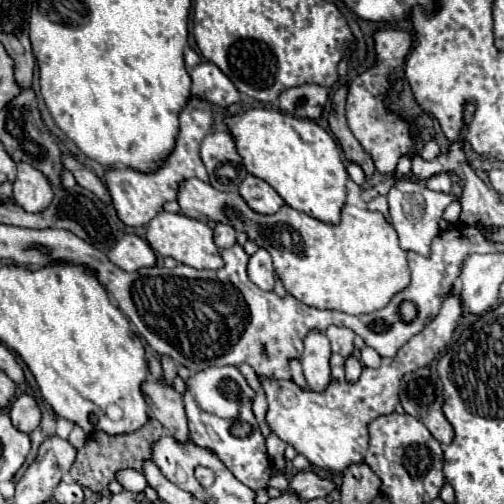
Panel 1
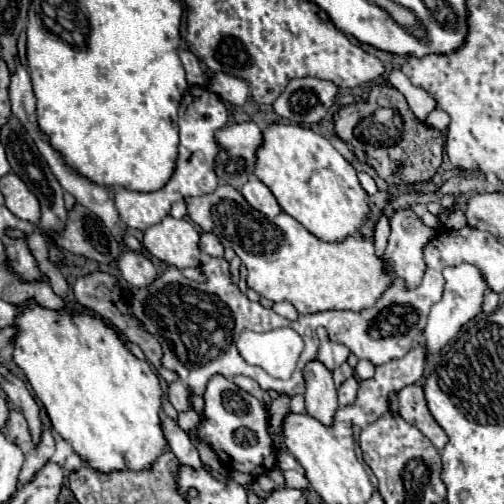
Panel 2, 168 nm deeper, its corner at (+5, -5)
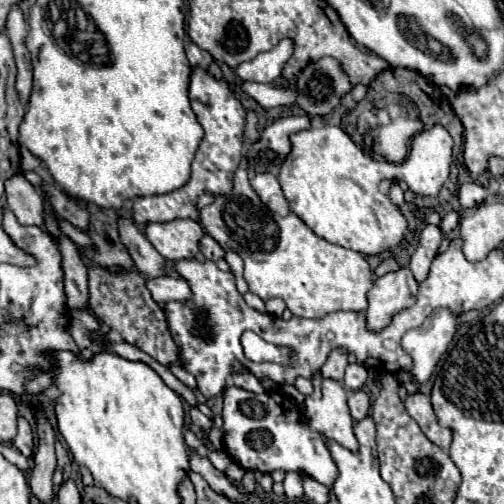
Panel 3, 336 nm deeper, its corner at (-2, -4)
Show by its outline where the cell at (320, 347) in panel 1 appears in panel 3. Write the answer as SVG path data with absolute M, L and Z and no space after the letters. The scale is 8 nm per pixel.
M322 379L314 393L306 397L306 421L326 439L340 443L352 453L358 451L354 419L346 405L346 391L334 379Z

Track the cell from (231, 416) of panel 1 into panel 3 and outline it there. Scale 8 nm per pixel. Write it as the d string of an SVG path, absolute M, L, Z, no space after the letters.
M228 387L224 391L224 445L234 463L244 469L258 469L264 473L284 471L300 473L316 479L318 483L332 487L338 477L338 467L324 443L324 437L308 429L298 405L290 409L282 393L250 393L240 387Z

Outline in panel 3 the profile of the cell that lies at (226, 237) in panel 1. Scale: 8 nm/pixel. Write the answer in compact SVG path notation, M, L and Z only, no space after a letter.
M204 235L204 237L202 237L202 241L200 241L200 251L202 251L202 255L204 255L206 259L210 259L210 261L218 261L218 259L224 257L224 249L222 249L210 235Z

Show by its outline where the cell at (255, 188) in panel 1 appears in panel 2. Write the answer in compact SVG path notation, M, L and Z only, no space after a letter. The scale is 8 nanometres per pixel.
M251 176L251 178L243 184L243 188L241 188L239 192L241 192L243 198L249 202L251 208L263 212L265 216L277 216L277 214L281 212L281 208L279 208L279 204L277 204L275 196L271 194L271 190L269 190L263 182L259 182L255 176Z

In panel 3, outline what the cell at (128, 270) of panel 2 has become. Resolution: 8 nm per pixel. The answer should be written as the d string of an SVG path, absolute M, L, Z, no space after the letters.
M160 277L160 279L148 279L146 285L148 285L148 291L152 293L152 299L158 305L166 305L170 301L188 301L188 299L192 299L192 289L184 279Z

